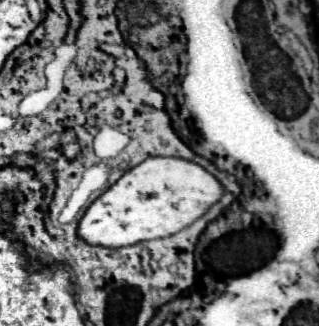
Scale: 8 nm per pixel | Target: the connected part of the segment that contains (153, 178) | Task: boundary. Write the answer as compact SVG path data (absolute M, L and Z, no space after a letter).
M153 156L125 172L79 220L77 236L91 246L123 248L145 240L167 238L201 218L223 194L223 186L201 166L183 158Z

